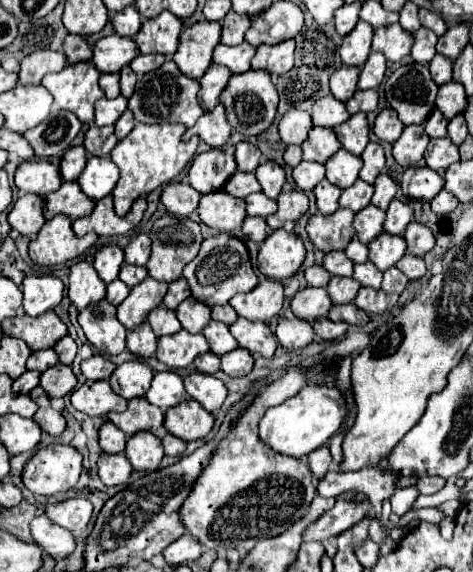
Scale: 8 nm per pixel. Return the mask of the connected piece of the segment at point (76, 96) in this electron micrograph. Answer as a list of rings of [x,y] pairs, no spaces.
[[[81,62],[65,66],[61,72],[47,74],[41,84],[53,94],[61,110],[69,110],[81,122],[91,124],[95,100],[105,96],[97,86],[99,76],[99,70],[91,62]]]

